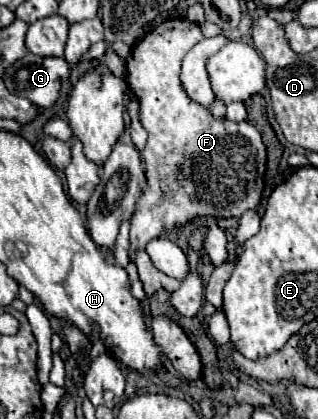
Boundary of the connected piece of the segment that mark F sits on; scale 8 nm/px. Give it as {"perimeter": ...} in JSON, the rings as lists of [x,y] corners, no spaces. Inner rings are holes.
{"perimeter":[[[187,17],[169,19],[149,31],[137,45],[131,47],[129,57],[125,59],[127,67],[127,85],[137,95],[141,111],[141,125],[147,129],[149,139],[141,151],[145,165],[145,187],[141,197],[135,203],[135,213],[131,217],[131,253],[129,259],[135,259],[135,249],[143,249],[147,241],[157,239],[169,231],[175,231],[187,225],[193,219],[229,219],[241,217],[247,209],[257,209],[263,195],[263,175],[267,171],[267,147],[261,139],[257,127],[249,121],[229,121],[227,117],[211,115],[209,107],[193,101],[179,79],[181,61],[185,53],[203,39],[197,23]]]}

